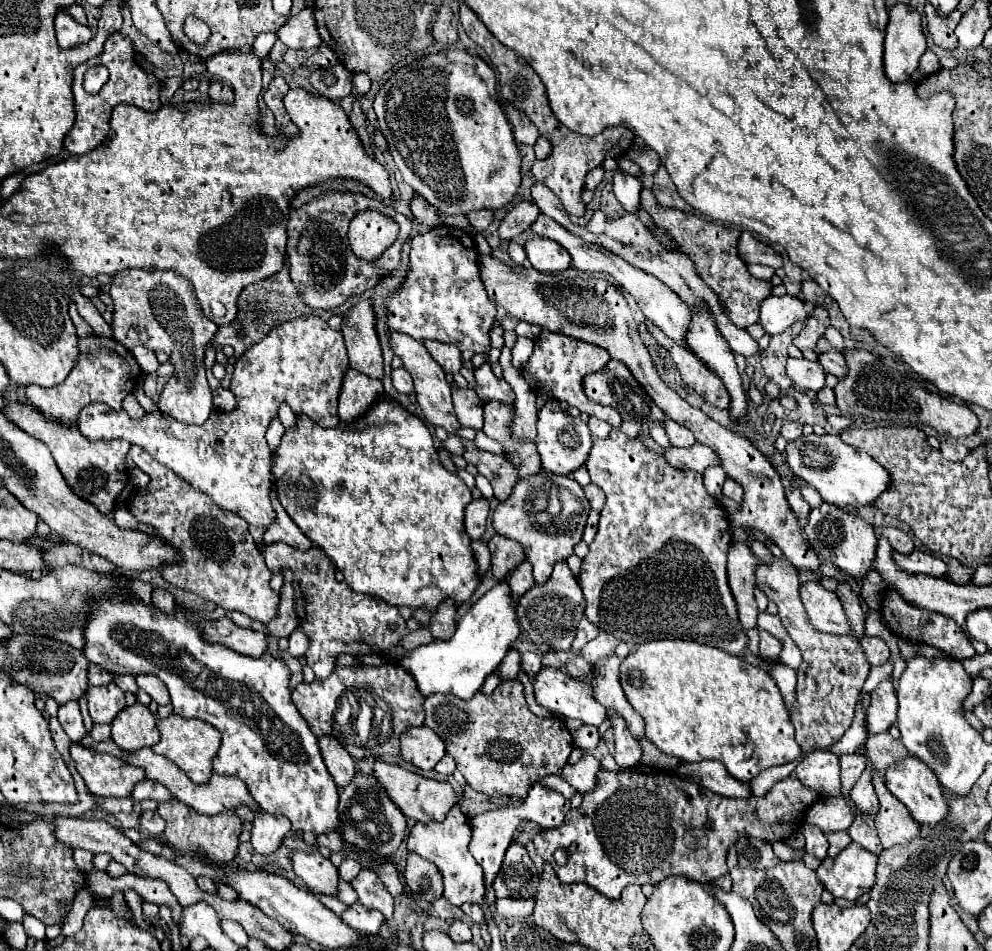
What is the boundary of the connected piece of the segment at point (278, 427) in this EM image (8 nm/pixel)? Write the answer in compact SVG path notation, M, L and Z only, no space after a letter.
M275 418L275 422L273 422L273 424L269 426L269 430L267 430L267 444L269 444L269 448L271 448L271 456L275 456L275 452L277 452L277 448L279 448L279 442L281 442L283 432L285 432L285 428L283 428L281 420L279 420L279 418Z

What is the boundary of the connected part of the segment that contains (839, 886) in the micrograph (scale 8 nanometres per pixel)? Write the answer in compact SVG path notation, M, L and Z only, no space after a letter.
M851 842L837 858L825 858L817 868L817 880L835 898L857 900L875 884L877 856Z

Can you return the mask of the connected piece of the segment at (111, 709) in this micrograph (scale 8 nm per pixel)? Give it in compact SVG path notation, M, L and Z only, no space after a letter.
M113 682L107 686L89 686L87 698L89 698L89 714L93 722L99 724L111 724L113 718L125 708L123 690Z

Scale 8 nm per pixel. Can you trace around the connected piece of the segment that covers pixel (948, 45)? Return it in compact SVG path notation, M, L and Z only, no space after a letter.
M927 4L925 6L925 16L927 16L927 26L929 26L933 42L939 48L943 48L943 50L953 52L957 48L957 36L955 36L953 30L955 30L955 26L961 20L961 12L953 10L951 14L943 16L943 14L937 12L937 8L933 8L931 4Z

